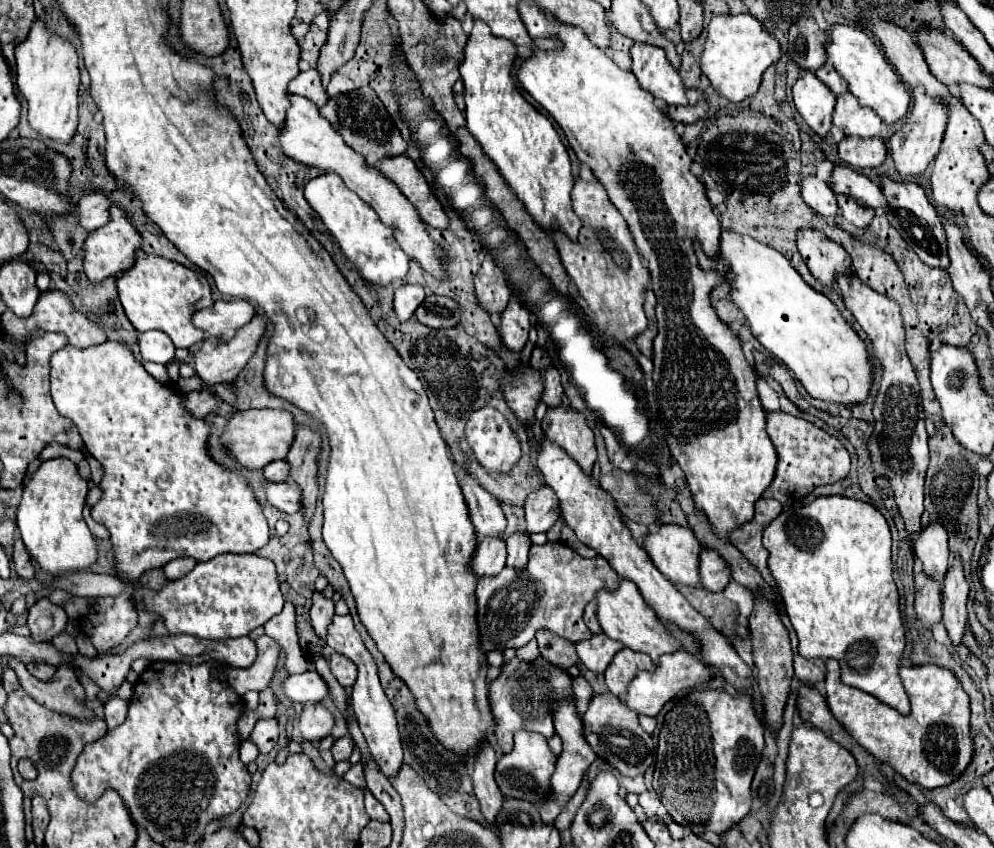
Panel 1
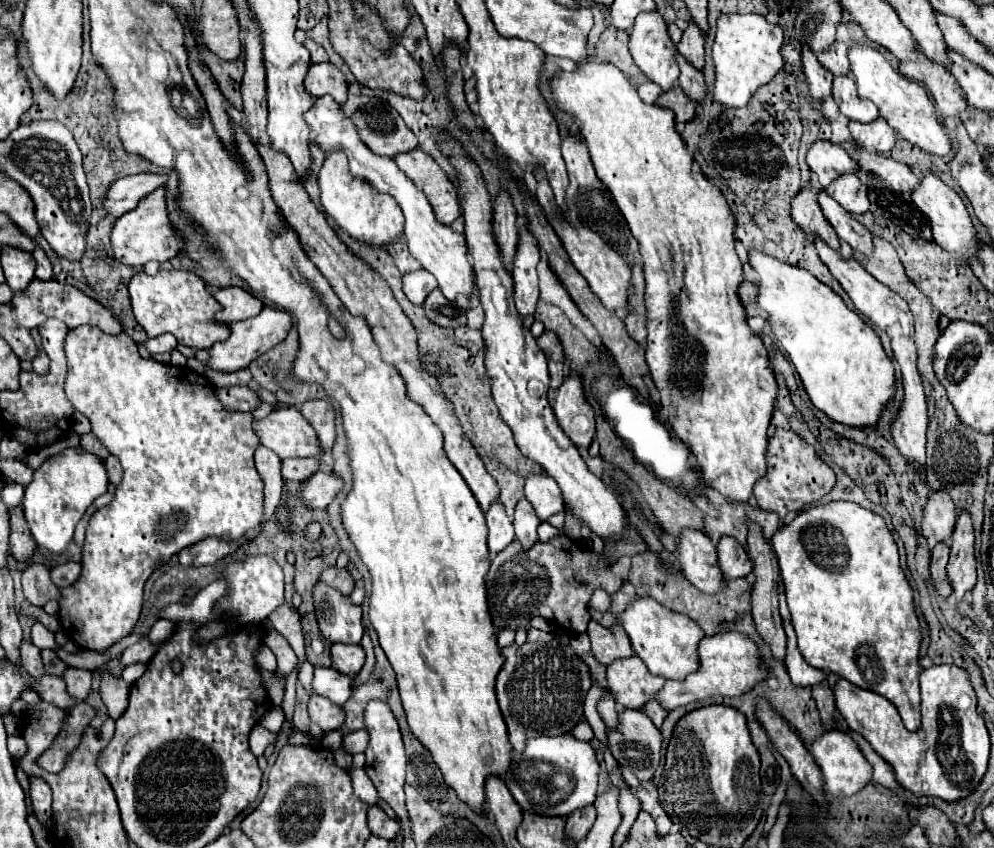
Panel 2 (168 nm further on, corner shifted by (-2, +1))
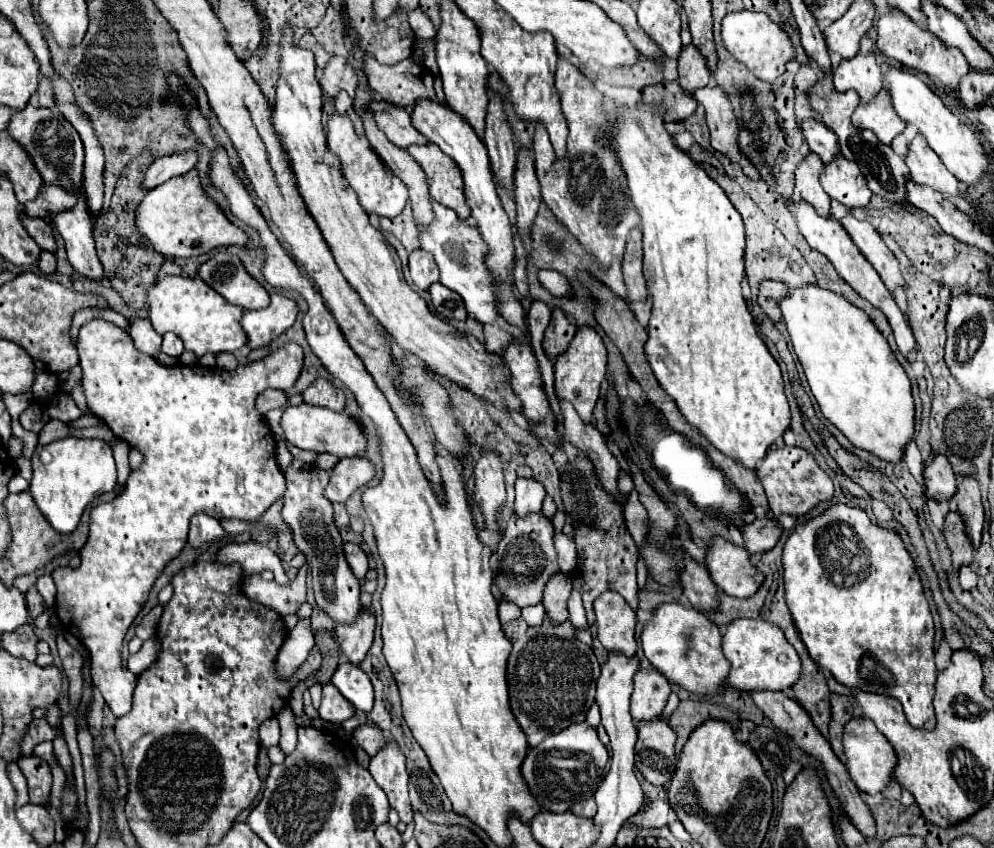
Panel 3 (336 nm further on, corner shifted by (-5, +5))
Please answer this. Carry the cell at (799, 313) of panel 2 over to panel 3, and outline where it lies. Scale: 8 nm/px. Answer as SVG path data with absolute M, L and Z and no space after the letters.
M819 286L795 288L779 306L793 350L823 416L835 424L855 448L867 450L885 462L901 462L915 432L915 402L911 382L883 334L865 312L843 296Z

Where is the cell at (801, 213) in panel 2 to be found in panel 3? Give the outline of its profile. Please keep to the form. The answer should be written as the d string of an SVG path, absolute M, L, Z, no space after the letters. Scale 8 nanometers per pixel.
M809 152L795 170L795 186L803 200L807 200L817 214L829 216L829 196L819 184L819 172L823 170L823 162L815 152Z

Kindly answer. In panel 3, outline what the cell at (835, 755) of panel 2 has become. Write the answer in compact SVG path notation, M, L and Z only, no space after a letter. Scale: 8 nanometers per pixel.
M853 718L851 722L847 722L843 734L843 746L847 754L847 770L851 774L851 780L861 792L877 794L891 782L893 768L897 764L897 754L869 718Z

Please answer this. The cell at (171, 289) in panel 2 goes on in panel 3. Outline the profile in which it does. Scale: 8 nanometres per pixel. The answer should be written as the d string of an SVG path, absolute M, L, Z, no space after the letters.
M165 276L149 290L149 320L157 334L173 332L177 334L187 352L201 358L207 352L235 352L247 346L247 336L243 334L241 318L243 308L229 304L215 290L211 290L201 278L189 276Z

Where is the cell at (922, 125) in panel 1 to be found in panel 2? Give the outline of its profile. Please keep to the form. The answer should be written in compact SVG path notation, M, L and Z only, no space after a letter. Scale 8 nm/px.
M918 54L916 62L902 62L900 72L908 80L926 86L942 118L958 116L968 108L964 92L960 90L956 78L952 78L952 74L944 66L928 60L924 54Z

